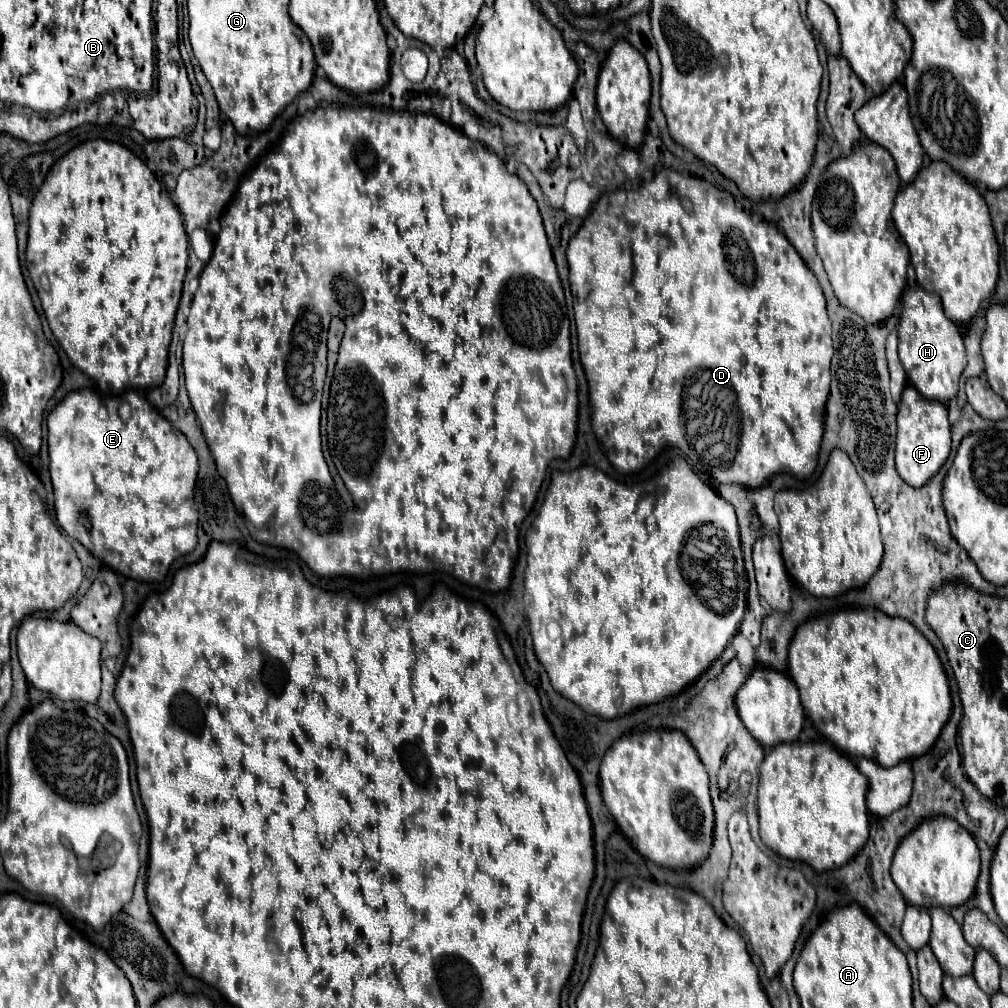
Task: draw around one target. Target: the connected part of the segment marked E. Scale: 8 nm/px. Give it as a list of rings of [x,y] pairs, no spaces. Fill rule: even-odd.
[[[87,388],[75,390],[75,392],[69,392],[53,408],[53,412],[47,418],[47,430],[49,430],[47,442],[49,442],[49,458],[51,458],[49,472],[51,472],[53,490],[55,490],[55,516],[57,516],[57,522],[61,524],[61,528],[65,530],[65,534],[69,534],[73,540],[81,542],[95,558],[99,558],[105,566],[109,566],[117,574],[123,574],[123,576],[139,580],[139,582],[161,582],[167,576],[169,566],[175,558],[185,556],[195,550],[195,546],[197,546],[197,508],[195,508],[194,492],[197,481],[197,456],[195,456],[195,450],[191,448],[191,444],[187,444],[187,438],[169,420],[165,420],[157,408],[151,408],[147,398],[139,396],[135,390],[129,390],[123,396],[113,396],[113,398],[101,396]],[[121,402],[131,404],[131,418],[127,418],[127,420],[123,420],[119,416]]]

